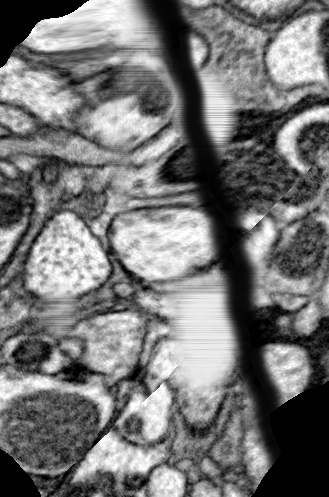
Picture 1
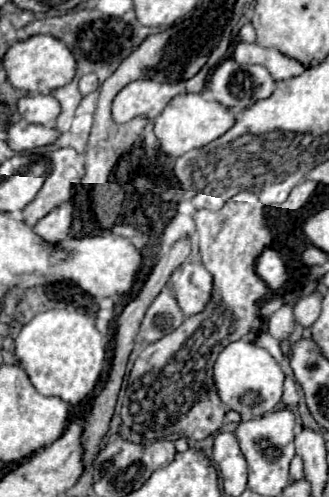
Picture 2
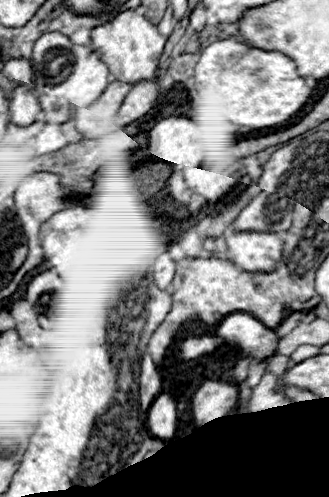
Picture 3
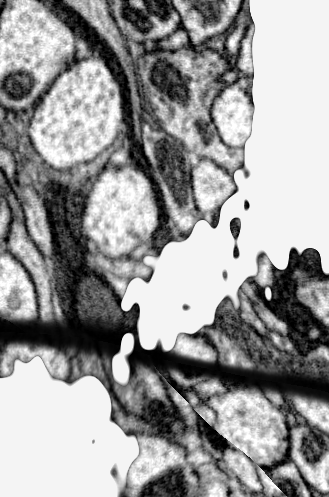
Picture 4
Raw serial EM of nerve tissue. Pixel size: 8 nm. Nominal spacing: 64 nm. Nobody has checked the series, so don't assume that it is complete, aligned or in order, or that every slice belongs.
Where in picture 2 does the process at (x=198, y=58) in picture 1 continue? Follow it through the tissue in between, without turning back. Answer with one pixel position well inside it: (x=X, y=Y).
(x=42, y=63)

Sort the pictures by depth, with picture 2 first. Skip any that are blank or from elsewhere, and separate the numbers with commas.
2, 3, 4, 1

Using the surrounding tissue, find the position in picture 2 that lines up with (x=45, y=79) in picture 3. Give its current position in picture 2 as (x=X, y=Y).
(x=41, y=162)

